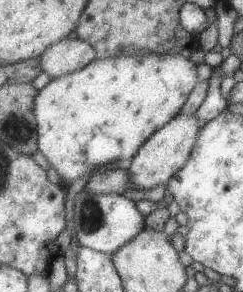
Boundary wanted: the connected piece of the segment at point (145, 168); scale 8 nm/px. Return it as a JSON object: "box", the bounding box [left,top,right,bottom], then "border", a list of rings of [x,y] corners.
{"box":[127,113,202,190],"border":[[[180,113],[164,127],[155,131],[154,135],[140,146],[127,169],[130,183],[134,184],[135,189],[149,190],[160,184],[167,185],[168,180],[186,165],[189,153],[195,147],[202,129],[200,126],[195,113],[192,115]]]}

